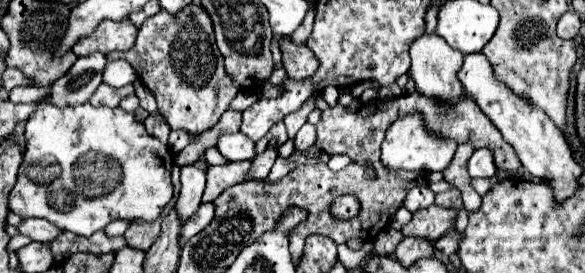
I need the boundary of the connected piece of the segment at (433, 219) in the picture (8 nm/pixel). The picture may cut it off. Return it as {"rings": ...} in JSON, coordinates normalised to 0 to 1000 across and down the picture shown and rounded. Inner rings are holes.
{"rings":[[[738,751],[732,766],[718,766],[704,788],[704,810],[687,832],[687,853],[694,868],[721,868],[732,883],[745,883],[756,861],[762,861],[766,839],[776,832],[779,810],[779,766],[756,766],[749,751]]]}

